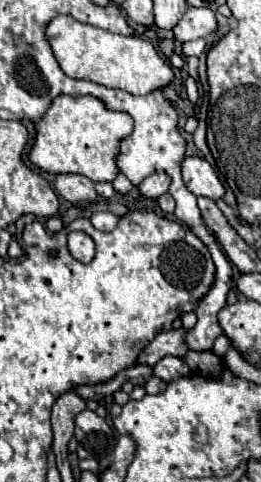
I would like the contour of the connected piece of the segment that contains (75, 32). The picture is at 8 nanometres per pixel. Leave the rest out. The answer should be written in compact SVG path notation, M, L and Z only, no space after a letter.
M58 16L48 24L46 36L62 70L70 78L92 80L108 88L120 88L130 94L148 94L172 84L174 70L166 58L158 54L150 40L140 36L120 36L92 24L74 20L72 16Z

